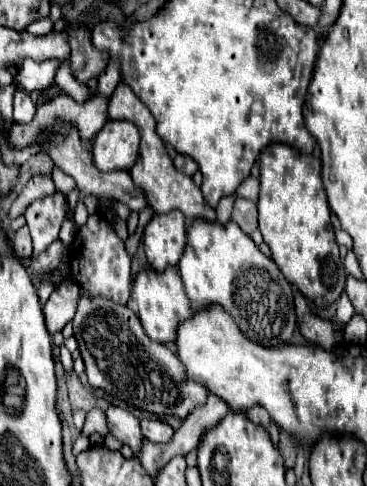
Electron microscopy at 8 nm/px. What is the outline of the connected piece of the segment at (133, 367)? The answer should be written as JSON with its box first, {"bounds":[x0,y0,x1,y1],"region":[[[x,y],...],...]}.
{"bounds":[73,295,207,419],"region":[[[81,295],[73,331],[91,387],[101,387],[131,407],[135,405],[155,415],[173,415],[179,419],[185,419],[191,409],[207,401],[207,389],[187,379],[183,363],[167,345],[147,337],[139,317],[129,307],[109,299]]]}

